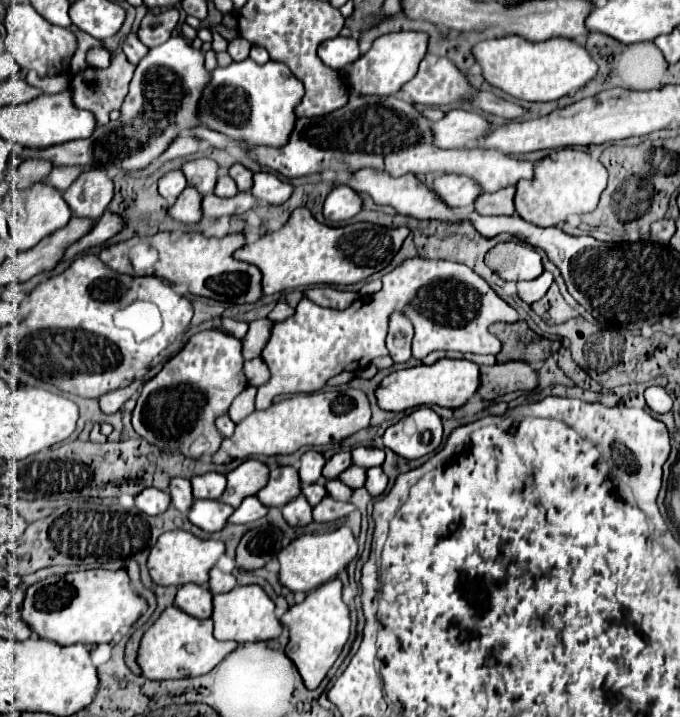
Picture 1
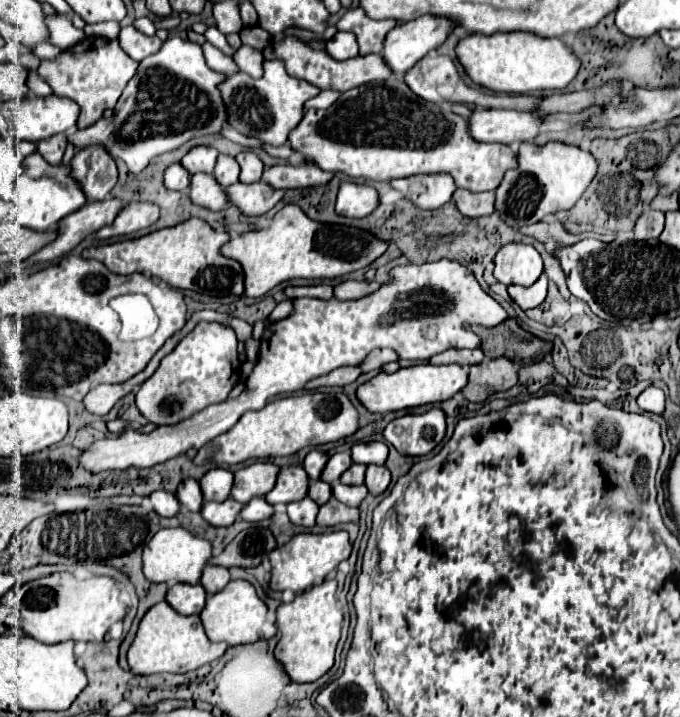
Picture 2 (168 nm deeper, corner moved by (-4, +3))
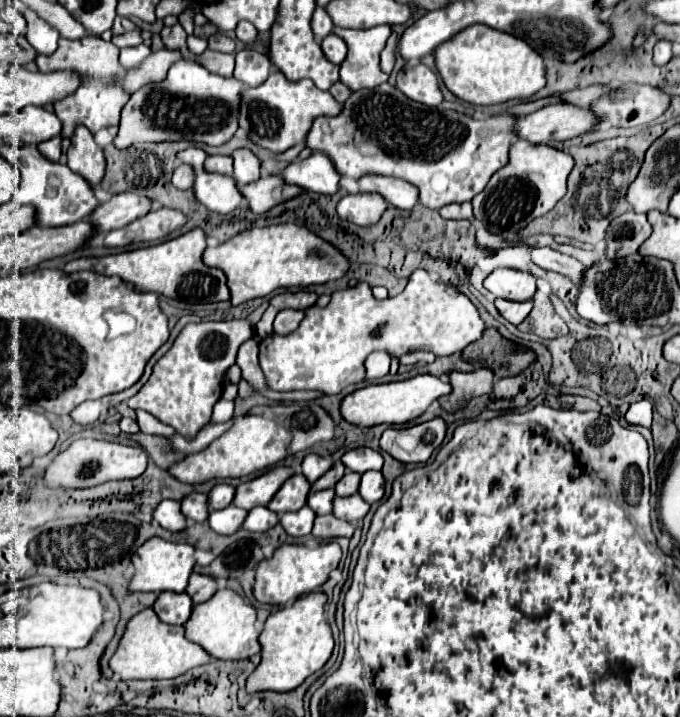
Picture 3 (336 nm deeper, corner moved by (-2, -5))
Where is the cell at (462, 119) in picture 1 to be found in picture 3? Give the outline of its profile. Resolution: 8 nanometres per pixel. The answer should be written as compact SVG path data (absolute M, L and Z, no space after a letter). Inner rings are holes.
M556 104L518 118L512 132L530 144L548 144L552 140L576 138L588 132L594 124L598 124L598 118L588 108Z

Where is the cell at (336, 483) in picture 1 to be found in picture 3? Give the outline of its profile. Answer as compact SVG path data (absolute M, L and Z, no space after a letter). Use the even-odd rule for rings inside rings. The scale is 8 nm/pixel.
M360 494L346 496L346 498L340 498L340 496L334 498L334 516L342 518L346 522L362 520L368 514L368 510L370 510L370 506L362 500Z

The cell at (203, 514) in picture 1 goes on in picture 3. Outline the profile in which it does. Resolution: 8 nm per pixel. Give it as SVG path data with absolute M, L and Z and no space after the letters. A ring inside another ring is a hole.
M230 506L230 508L218 510L218 512L210 512L208 524L210 524L210 528L214 532L224 534L224 536L230 536L230 534L234 534L242 526L246 514L248 512L242 510L242 508L238 508L238 506Z

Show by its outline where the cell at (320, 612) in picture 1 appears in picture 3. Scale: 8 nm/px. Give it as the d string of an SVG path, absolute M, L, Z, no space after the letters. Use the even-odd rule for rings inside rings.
M310 592L298 598L294 604L278 612L272 612L268 616L266 626L260 634L262 662L246 682L248 692L260 692L260 690L290 692L298 688L310 674L322 670L334 648L332 630L324 616L326 600L328 596L324 592Z

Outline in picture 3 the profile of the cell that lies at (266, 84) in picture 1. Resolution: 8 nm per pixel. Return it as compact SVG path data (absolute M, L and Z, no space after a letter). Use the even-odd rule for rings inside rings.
M272 72L268 80L256 88L248 88L242 92L242 102L240 102L240 126L248 124L248 138L258 144L268 148L274 154L286 152L290 146L296 142L304 140L312 120L322 114L322 116L338 116L342 110L342 104L332 98L330 92L322 92L310 84L310 80L298 80L290 82L282 72Z

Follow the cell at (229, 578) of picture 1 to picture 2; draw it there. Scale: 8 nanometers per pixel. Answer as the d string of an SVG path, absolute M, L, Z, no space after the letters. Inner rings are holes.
M212 564L204 566L202 576L200 576L200 586L206 590L206 594L220 592L228 582L230 582L230 574L226 568L212 566Z

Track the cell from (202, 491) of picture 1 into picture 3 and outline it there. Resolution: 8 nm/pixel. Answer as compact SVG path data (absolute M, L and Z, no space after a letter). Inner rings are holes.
M216 484L212 488L212 492L208 494L208 508L210 510L222 510L226 506L230 506L234 498L234 486L230 484Z

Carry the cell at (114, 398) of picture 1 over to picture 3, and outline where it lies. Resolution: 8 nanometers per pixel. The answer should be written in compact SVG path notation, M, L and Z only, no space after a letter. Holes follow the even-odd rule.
M112 396L98 398L98 400L88 400L88 402L82 402L78 408L74 408L72 418L74 418L74 422L86 426L86 424L96 422L100 418L100 414L104 414L110 406L112 406Z

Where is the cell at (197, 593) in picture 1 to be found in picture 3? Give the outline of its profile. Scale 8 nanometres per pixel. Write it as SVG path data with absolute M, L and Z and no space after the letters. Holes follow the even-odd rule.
M162 592L154 604L154 612L166 624L186 624L192 614L192 606L194 602L186 592Z

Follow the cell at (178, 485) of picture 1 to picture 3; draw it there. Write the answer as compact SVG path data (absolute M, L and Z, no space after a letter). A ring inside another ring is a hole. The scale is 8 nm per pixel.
M192 492L190 496L186 496L182 500L182 514L190 520L196 522L206 522L208 520L208 504L206 504L208 496L200 494L200 492Z

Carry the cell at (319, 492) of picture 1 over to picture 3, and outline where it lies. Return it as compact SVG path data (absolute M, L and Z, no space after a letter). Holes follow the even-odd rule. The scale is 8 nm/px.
M334 490L312 492L312 494L308 496L308 506L310 506L316 514L328 514L328 512L332 512L332 498L334 498Z

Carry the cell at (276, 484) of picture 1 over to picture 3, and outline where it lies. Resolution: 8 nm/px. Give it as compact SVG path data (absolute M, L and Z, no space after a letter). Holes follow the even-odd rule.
M296 474L282 484L282 488L270 500L268 508L272 512L278 512L278 514L280 512L282 514L284 512L296 512L298 508L306 506L308 492L310 492L310 482L302 474Z

